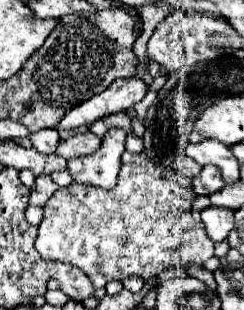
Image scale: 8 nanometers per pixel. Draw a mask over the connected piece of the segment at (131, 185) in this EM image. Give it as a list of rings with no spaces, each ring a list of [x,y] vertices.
[[[124,152],[118,182],[112,190],[88,184],[72,184],[54,192],[54,196],[44,206],[44,220],[38,226],[36,250],[44,258],[60,260],[84,270],[94,288],[104,288],[106,282],[124,280],[132,274],[138,274],[142,278],[158,276],[166,268],[176,268],[180,264],[200,266],[208,258],[212,258],[214,244],[206,236],[204,226],[190,214],[192,200],[194,190],[190,190],[190,180],[184,178],[180,172],[150,162],[144,152]]]

